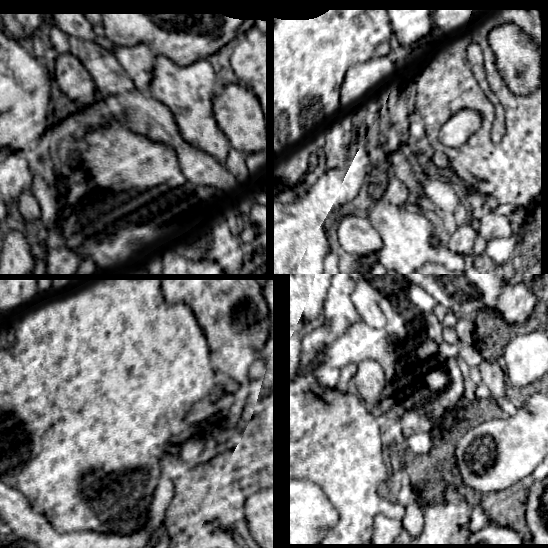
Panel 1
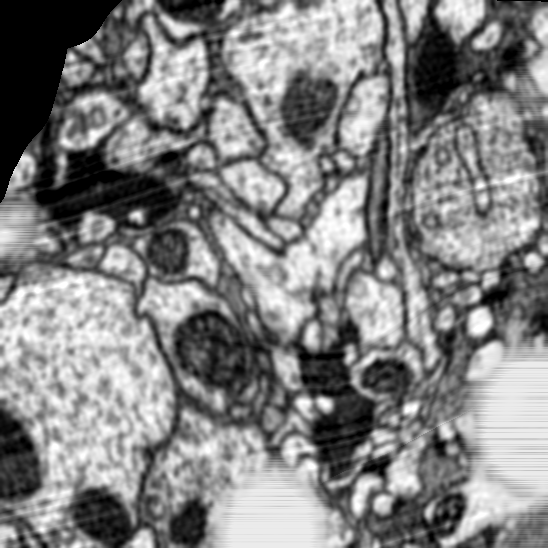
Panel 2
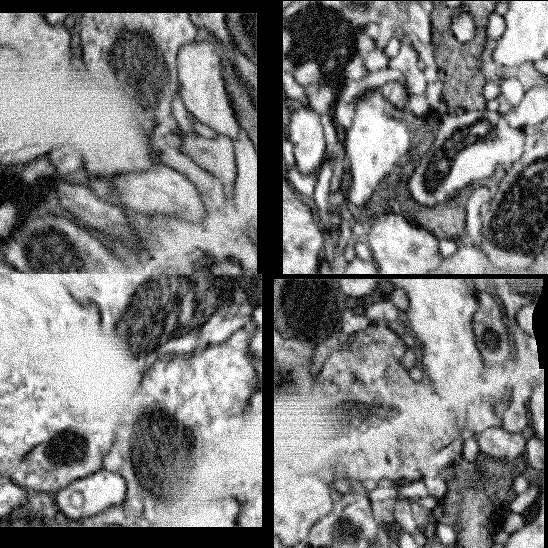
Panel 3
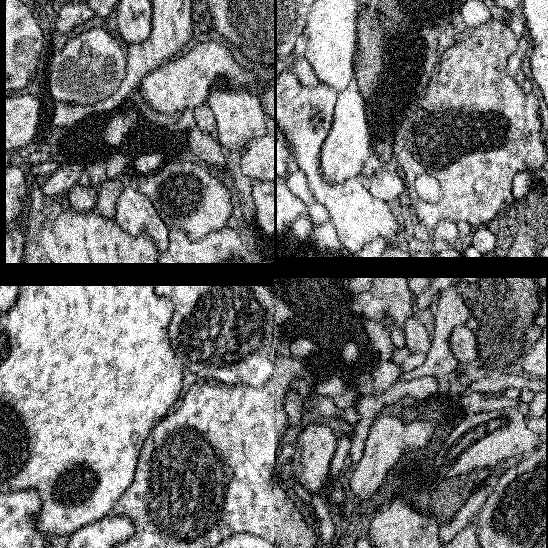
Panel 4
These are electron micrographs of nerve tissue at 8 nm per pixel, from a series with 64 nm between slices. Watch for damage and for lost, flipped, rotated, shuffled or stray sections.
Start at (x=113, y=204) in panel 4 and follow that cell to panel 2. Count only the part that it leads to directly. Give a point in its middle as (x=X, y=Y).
(x=88, y=257)

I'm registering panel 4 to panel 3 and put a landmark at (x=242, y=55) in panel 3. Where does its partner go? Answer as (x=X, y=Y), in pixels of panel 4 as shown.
(x=384, y=16)

